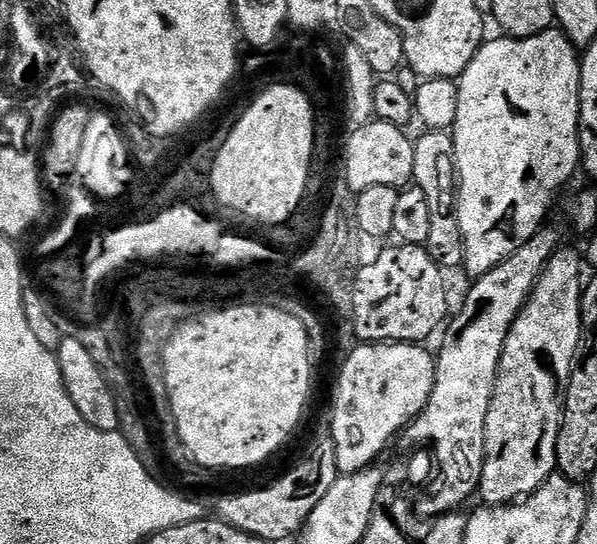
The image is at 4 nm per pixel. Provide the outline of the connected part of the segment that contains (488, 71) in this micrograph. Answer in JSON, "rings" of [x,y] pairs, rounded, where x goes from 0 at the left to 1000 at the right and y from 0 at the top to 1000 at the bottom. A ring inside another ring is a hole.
{"rings":[[[936,50],[916,51],[899,66],[864,70],[849,63],[836,68],[839,74],[812,72],[804,90],[794,99],[787,121],[769,140],[767,153],[767,217],[754,237],[760,276],[764,278],[764,320],[767,344],[764,349],[764,399],[767,415],[774,423],[774,445],[777,447],[776,498],[786,500],[786,509],[796,511],[827,496],[868,452],[879,449],[893,430],[905,425],[918,388],[925,382],[925,366],[943,349],[951,338],[951,329],[963,320],[965,309],[973,307],[972,290],[972,103],[968,92],[955,77],[948,61],[938,57]]]}

